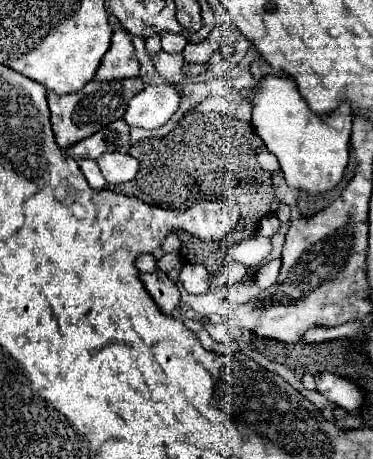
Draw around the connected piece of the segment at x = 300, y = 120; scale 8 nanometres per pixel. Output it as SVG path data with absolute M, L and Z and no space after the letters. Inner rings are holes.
M268 75L254 89L244 89L244 97L254 101L254 133L264 141L266 149L278 157L288 187L296 187L308 195L322 195L342 181L348 165L348 143L352 133L352 109L348 103L340 105L336 113L318 117L310 111L292 79L274 75Z

